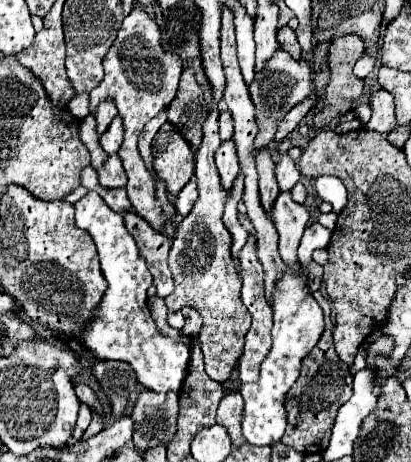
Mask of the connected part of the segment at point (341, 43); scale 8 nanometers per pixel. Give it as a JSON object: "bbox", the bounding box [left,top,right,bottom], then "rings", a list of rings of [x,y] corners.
{"bbox":[314,35,364,129],"rings":[[[344,35],[338,37],[330,43],[328,47],[328,69],[330,69],[330,83],[326,87],[326,99],[324,99],[324,109],[320,113],[314,115],[314,129],[322,129],[328,123],[332,123],[336,117],[344,115],[346,109],[352,111],[352,103],[354,99],[358,99],[364,91],[364,81],[354,77],[352,67],[354,63],[360,59],[360,55],[364,53],[364,43],[360,41],[360,37],[356,35]]]}

